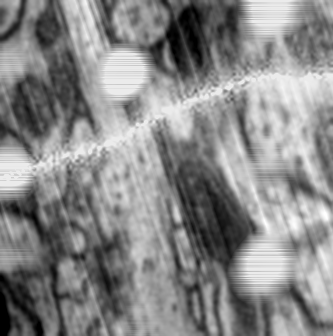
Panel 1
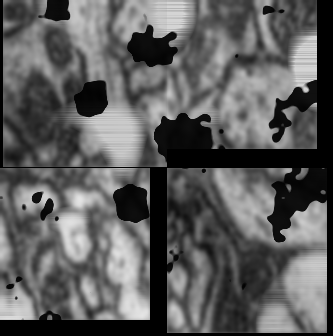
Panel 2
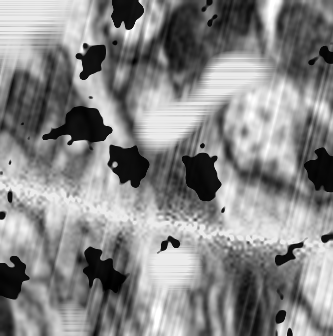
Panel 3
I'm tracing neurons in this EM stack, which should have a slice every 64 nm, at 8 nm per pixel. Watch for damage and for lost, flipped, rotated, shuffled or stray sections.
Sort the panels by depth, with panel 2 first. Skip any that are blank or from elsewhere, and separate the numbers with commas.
2, 3, 1

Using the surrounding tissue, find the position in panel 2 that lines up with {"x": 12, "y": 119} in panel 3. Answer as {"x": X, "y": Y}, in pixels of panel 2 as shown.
{"x": 28, "y": 119}

